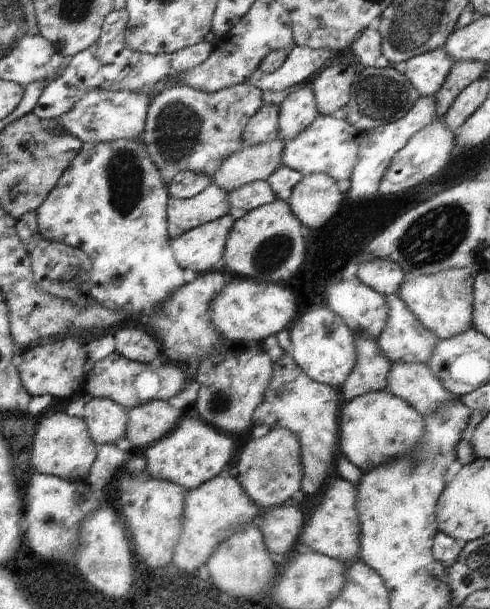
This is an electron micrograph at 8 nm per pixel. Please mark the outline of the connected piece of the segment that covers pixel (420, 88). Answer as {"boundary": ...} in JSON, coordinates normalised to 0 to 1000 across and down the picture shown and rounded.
{"boundary":[[[902,77],[847,92],[827,103],[808,107],[802,113],[816,117],[814,120],[833,130],[839,143],[845,143],[859,159],[882,161],[906,138],[924,103]]]}

